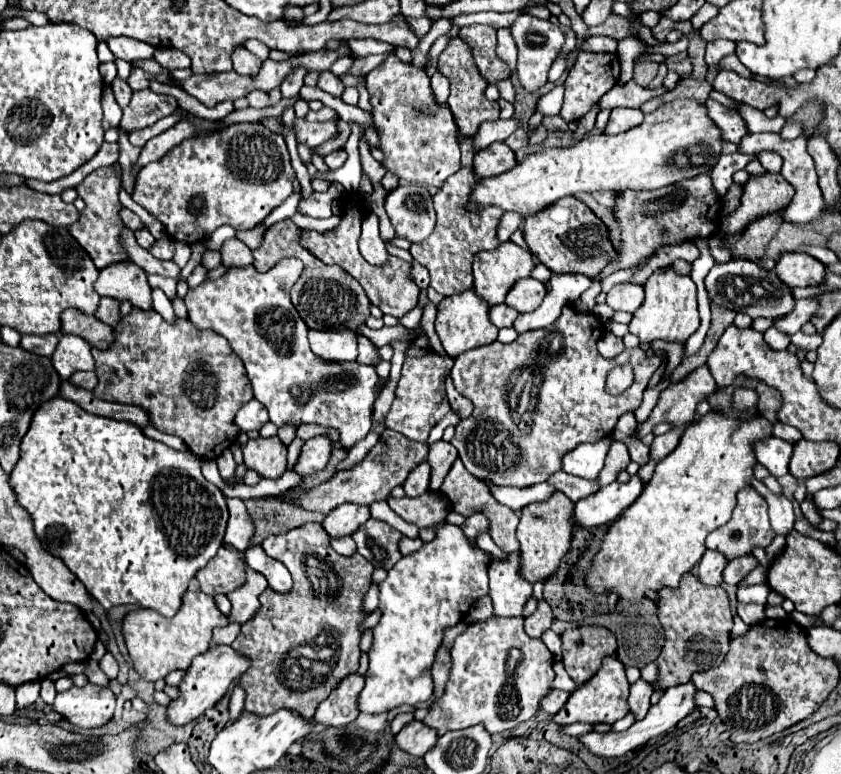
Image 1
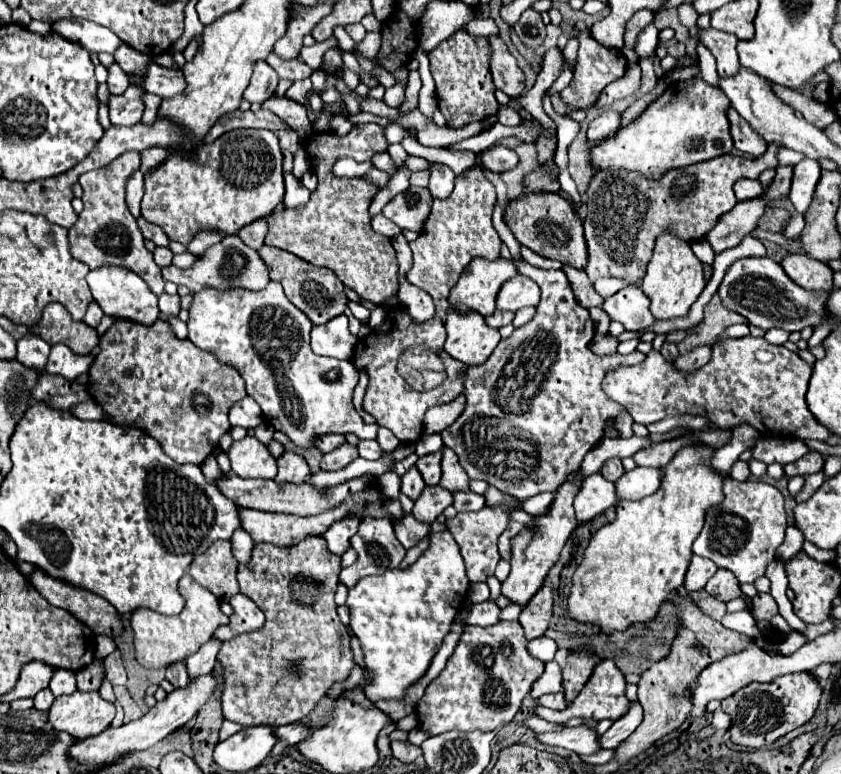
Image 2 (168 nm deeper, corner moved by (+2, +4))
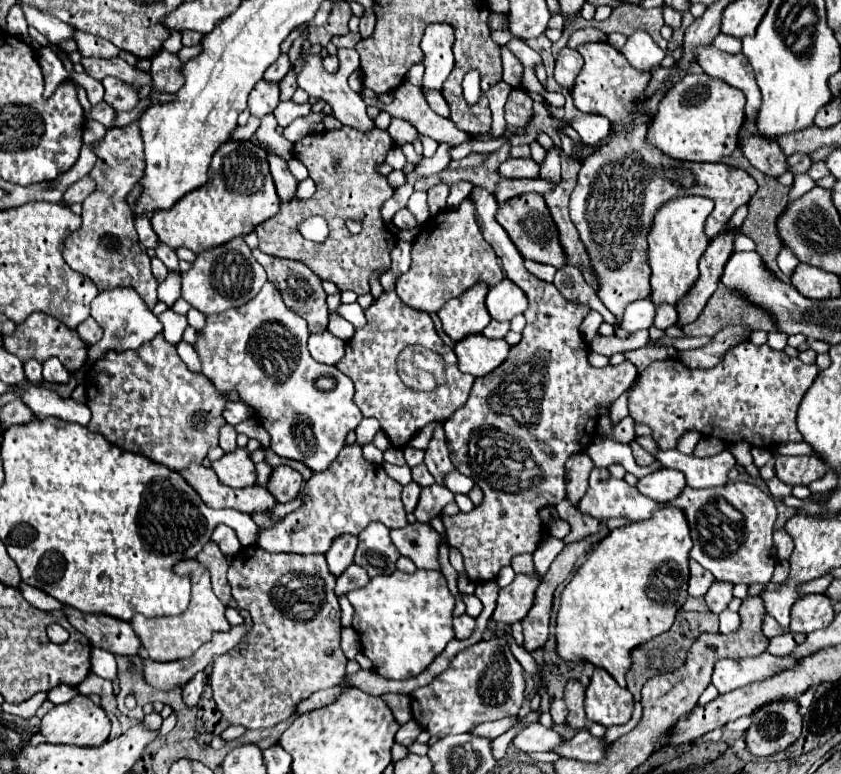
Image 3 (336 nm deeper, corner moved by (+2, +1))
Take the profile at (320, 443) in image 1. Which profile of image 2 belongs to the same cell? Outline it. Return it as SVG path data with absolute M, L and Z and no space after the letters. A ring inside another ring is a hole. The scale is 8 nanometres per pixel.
M285 452L277 460L277 466L279 466L279 472L275 476L275 482L279 482L279 484L283 484L283 482L299 484L299 482L305 482L307 476L311 476L307 460L297 452Z

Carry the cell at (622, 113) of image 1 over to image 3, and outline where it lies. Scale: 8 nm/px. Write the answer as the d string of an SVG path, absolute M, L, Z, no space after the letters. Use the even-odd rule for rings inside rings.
M577 115L567 123L579 133L585 145L597 145L597 141L609 135L609 121L601 115Z

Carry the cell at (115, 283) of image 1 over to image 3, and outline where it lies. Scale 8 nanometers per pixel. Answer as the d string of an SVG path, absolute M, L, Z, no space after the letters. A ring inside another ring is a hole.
M109 289L109 291L101 291L93 301L91 301L91 315L93 319L101 325L103 329L103 339L89 347L89 363L101 359L107 351L129 351L129 349L137 349L141 347L145 341L151 341L157 333L163 331L161 321L147 309L145 301L133 291L133 289Z

